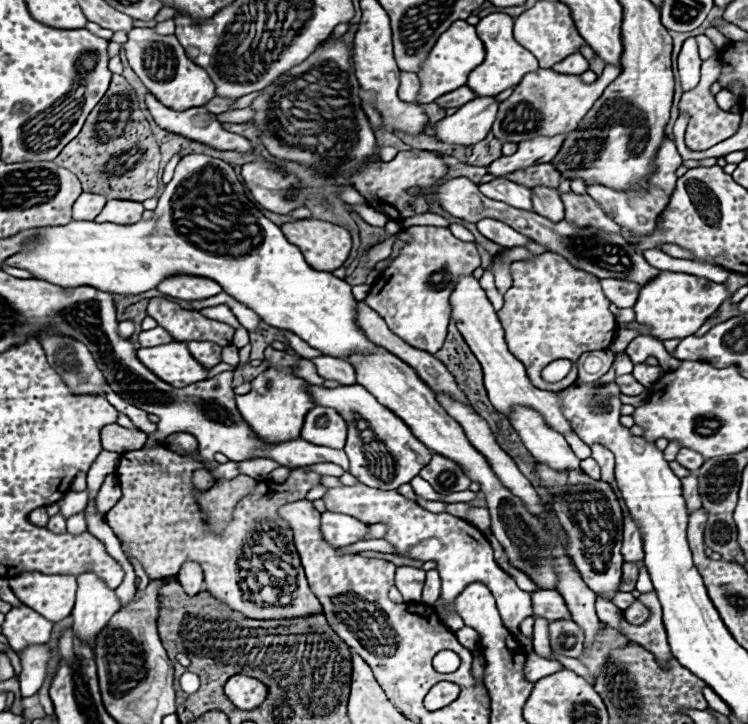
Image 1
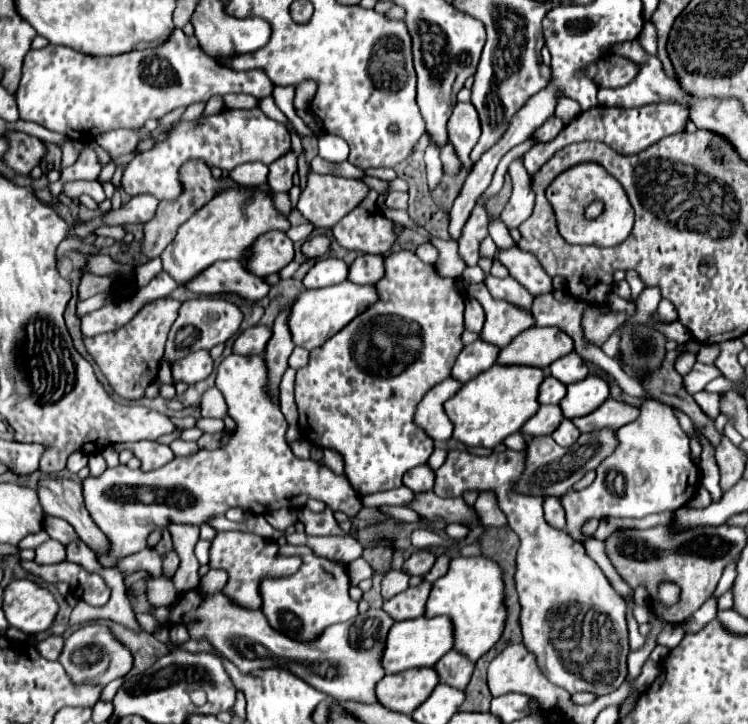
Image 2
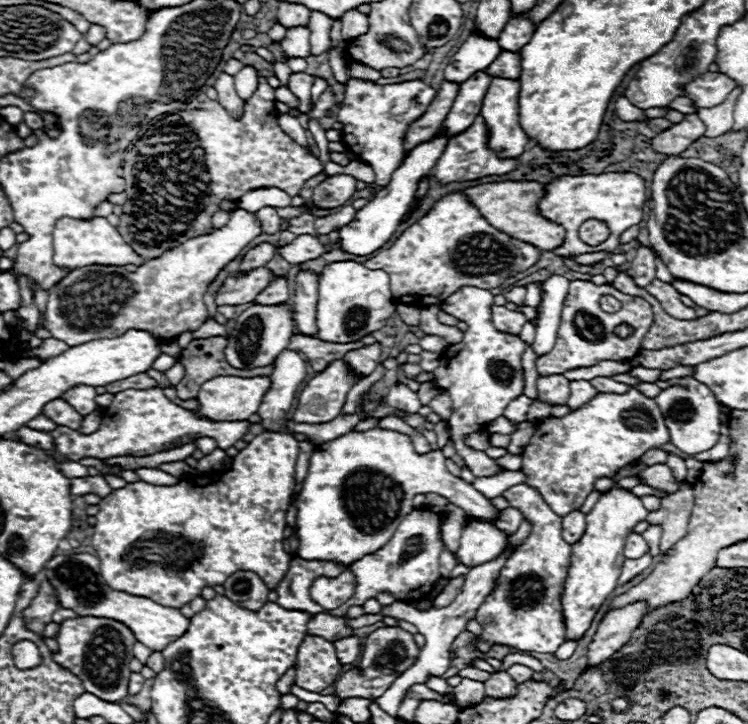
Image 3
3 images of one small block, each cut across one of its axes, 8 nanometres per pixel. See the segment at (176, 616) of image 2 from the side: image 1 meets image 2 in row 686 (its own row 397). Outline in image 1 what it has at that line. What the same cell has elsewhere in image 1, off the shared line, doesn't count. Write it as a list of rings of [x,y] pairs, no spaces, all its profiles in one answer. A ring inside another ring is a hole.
[[[360,384],[354,386],[338,386],[338,388],[324,388],[324,386],[310,386],[310,394],[318,406],[334,408],[342,414],[348,424],[348,440],[344,452],[350,458],[350,474],[356,476],[362,484],[370,488],[398,488],[408,484],[418,472],[430,462],[432,452],[410,432],[410,428],[386,406],[382,406],[366,388]]]

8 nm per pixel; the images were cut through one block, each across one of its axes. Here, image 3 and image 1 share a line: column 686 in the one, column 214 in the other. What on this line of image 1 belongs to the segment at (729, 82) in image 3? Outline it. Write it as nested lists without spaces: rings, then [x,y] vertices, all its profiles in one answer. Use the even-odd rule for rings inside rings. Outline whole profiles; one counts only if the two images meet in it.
[[[132,28],[128,32],[128,42],[124,44],[124,50],[130,68],[138,74],[144,86],[168,108],[182,112],[186,108],[204,106],[216,96],[216,86],[210,80],[208,72],[188,60],[176,36],[160,36],[154,32],[154,28]]]

